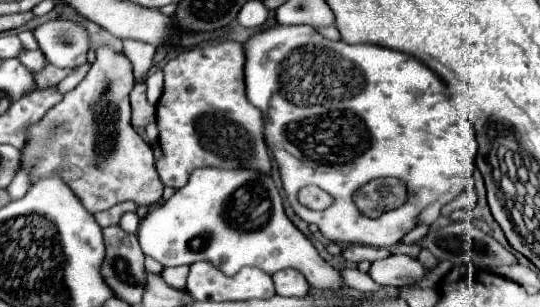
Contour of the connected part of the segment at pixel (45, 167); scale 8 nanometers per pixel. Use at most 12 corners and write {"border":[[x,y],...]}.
{"border":[[103,44],[27,132],[31,184],[91,212],[163,196],[131,126],[131,62]]}

